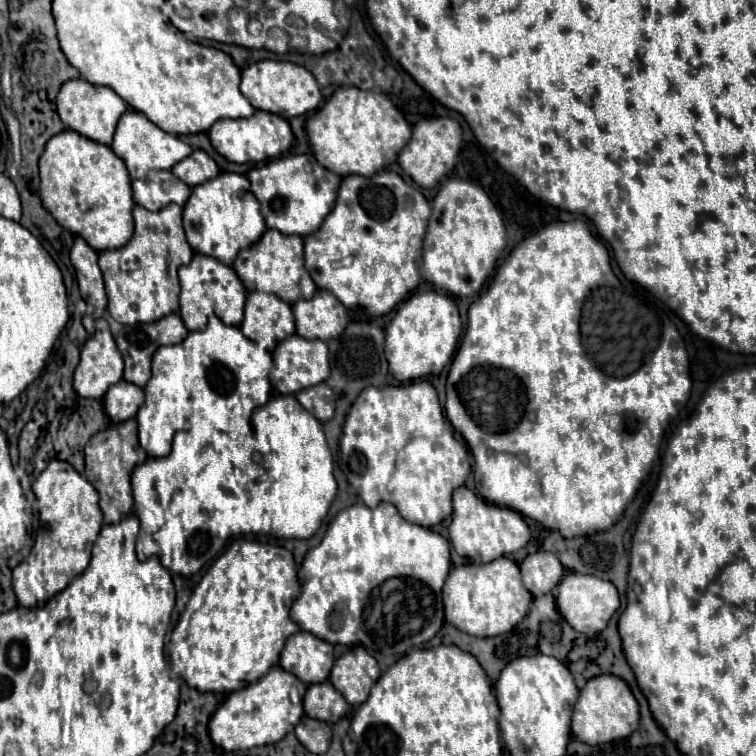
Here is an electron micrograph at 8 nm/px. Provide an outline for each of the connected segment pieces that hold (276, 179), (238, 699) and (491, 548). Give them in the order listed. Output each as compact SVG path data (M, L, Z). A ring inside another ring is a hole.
M310 154L280 156L268 160L252 168L248 172L248 180L252 184L250 192L260 202L260 212L266 220L266 226L280 230L282 234L294 234L302 238L314 234L324 222L324 218L330 214L342 182L338 174L322 168Z
M272 666L256 684L232 692L208 722L208 734L216 746L226 752L250 750L282 740L304 716L302 698L306 686L280 666Z
M466 486L454 492L454 512L452 512L452 524L448 532L454 550L462 558L470 558L472 562L478 564L486 564L500 556L514 554L516 550L524 548L530 540L530 528L516 510L488 504Z

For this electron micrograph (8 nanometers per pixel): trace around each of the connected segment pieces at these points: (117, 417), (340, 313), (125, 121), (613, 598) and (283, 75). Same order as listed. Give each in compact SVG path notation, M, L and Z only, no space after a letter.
M126 380L114 384L104 396L104 410L112 424L120 424L134 418L142 404L144 390L138 388L136 384L128 384Z
M318 290L310 300L298 300L292 310L296 334L308 340L318 338L326 342L338 338L348 324L346 308L340 304L340 300L336 300L336 296L324 290Z
M126 112L120 118L116 134L114 134L112 150L126 164L132 180L144 178L150 170L170 170L174 164L178 164L180 160L184 160L186 156L192 154L192 148L188 144L184 144L178 136L172 136L172 134L160 130L156 124L152 124L140 112Z
M566 572L564 580L558 584L556 606L558 606L560 614L564 616L564 620L576 632L586 634L586 636L594 636L594 634L600 634L608 626L612 614L620 608L620 598L618 598L616 586L608 580L602 580L598 576L588 576L588 574Z
M262 60L262 62L250 64L248 68L242 70L240 92L248 98L248 102L256 110L276 114L276 116L280 116L284 120L316 112L320 108L320 104L324 102L322 92L320 92L318 84L316 84L316 78L304 66L298 66L298 64L292 64L292 62Z

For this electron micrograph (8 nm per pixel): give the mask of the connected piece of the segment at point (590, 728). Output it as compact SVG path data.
M602 674L588 680L586 686L582 688L580 698L574 706L574 714L572 714L572 734L574 738L590 746L596 746L596 744L628 738L638 728L638 722L640 722L638 702L632 696L628 684L618 676Z

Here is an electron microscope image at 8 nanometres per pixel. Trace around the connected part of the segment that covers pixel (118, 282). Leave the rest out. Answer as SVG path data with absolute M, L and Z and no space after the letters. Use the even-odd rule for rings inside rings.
M170 204L160 212L150 212L134 206L136 230L132 240L118 250L100 252L100 270L108 292L108 314L120 324L156 322L172 312L178 312L178 268L194 256L182 228L182 208Z

